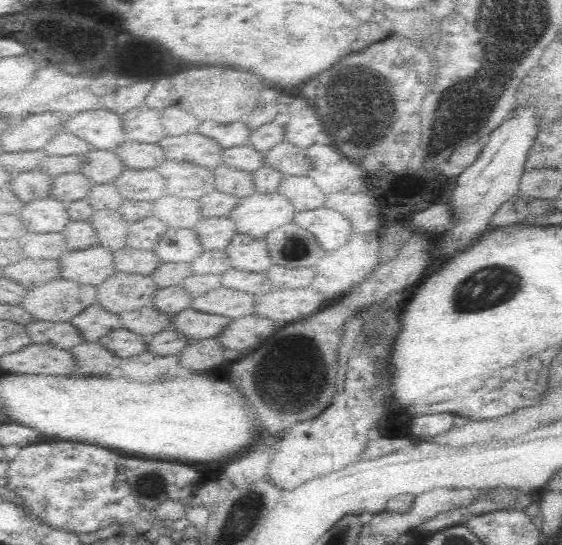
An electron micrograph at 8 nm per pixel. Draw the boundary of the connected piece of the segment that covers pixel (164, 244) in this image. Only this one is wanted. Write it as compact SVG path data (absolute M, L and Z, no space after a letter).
M167 230L153 248L159 262L191 262L201 254L199 240L191 230Z

